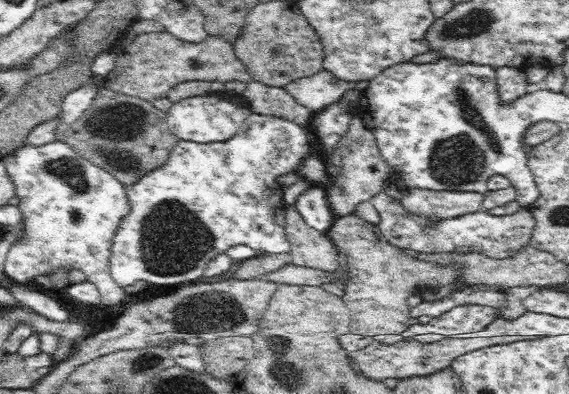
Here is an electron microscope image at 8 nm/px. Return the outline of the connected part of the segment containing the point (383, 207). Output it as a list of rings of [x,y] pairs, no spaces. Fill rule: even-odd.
[[[379,192],[370,199],[377,208],[380,222],[378,229],[384,238],[393,246],[408,252],[478,252],[489,258],[509,258],[515,256],[523,246],[529,245],[529,238],[533,236],[535,217],[531,210],[522,208],[515,214],[495,216],[485,210],[464,214],[452,219],[429,219],[429,217],[415,215],[405,209],[400,201],[393,199],[386,193]]]

